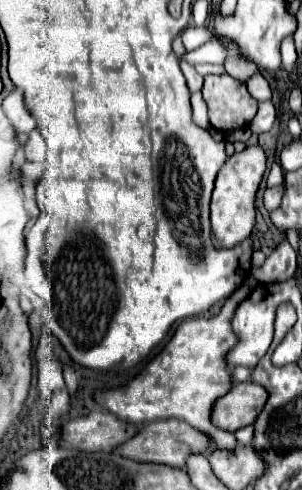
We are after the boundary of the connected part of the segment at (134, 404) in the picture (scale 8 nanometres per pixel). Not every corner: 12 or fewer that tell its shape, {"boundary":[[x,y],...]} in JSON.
{"boundary":[[247,285],[217,317],[185,319],[163,351],[95,401],[123,421],[183,419],[233,449],[213,405]]}

